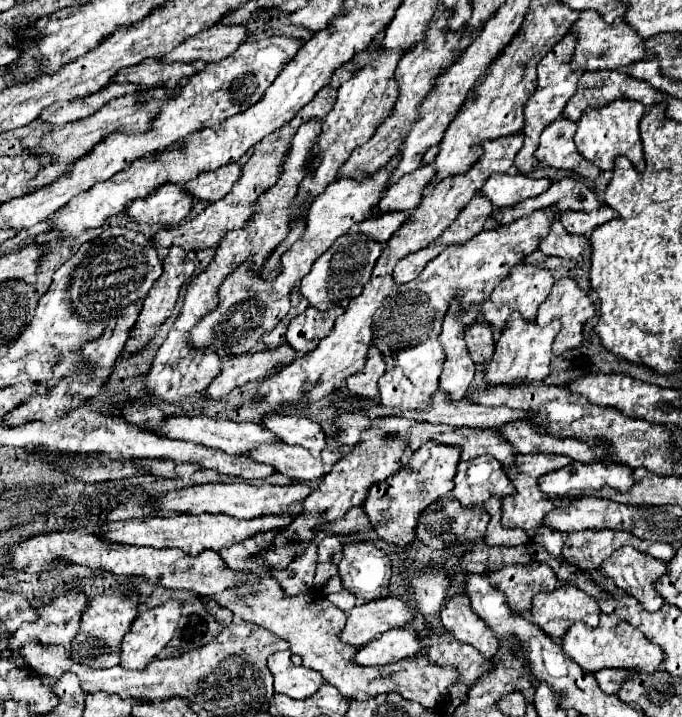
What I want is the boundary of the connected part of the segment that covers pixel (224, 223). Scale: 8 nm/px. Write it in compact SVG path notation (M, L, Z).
M345 64L343 68L339 68L339 70L333 74L329 86L321 88L321 90L317 92L317 96L315 96L307 106L303 106L293 120L289 120L289 122L287 122L283 128L279 128L277 132L265 136L265 138L255 146L255 152L251 154L251 158L249 158L249 160L245 162L245 166L241 168L239 180L235 182L233 190L231 190L223 200L217 200L217 202L209 204L201 214L197 214L197 216L195 216L193 220L189 220L189 222L183 222L181 226L159 230L159 232L153 236L153 246L155 246L155 248L181 246L183 250L201 250L201 248L209 248L209 246L217 248L217 244L221 242L221 238L223 238L229 230L235 230L235 228L239 228L239 226L245 226L245 222L251 218L251 214L253 214L253 210L255 210L253 204L255 204L257 196L263 194L263 190L267 190L269 186L273 186L273 184L277 182L277 176L279 176L279 172L281 172L281 162L283 162L283 158L285 158L285 154L287 154L287 150L289 150L289 142L291 142L293 134L297 132L297 128L299 128L303 122L307 122L309 118L315 118L315 116L323 118L323 116L331 110L331 106L333 106L333 102L335 102L337 88L339 88L345 80L349 80L357 68L359 68L359 66L355 66L355 64Z

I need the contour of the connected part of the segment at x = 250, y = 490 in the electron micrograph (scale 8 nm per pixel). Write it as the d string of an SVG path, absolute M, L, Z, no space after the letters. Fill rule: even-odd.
M295 482L289 486L251 486L251 484L201 484L201 486L189 486L181 490L171 490L165 496L161 496L157 502L167 512L185 512L185 514L229 514L233 518L255 518L259 514L299 514L303 508L303 500L307 494L311 494L311 486L305 482Z

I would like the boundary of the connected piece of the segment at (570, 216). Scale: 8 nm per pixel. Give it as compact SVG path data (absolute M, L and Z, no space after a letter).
M603 206L603 208L591 210L591 212L567 210L567 212L561 214L561 222L563 222L563 226L567 228L569 234L583 234L583 236L589 236L595 226L613 220L615 216L617 216L617 212L615 212L613 208Z

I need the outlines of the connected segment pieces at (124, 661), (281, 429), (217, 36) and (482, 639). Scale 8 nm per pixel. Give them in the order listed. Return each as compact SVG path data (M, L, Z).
M167 600L141 612L121 642L121 666L143 670L173 638L181 608L179 600Z
M269 414L263 418L263 426L269 428L275 436L279 436L285 444L299 444L311 450L311 454L315 456L319 456L321 450L327 446L325 430L309 418Z
M215 24L187 38L181 46L163 56L165 62L219 62L231 56L247 40L247 28Z
M465 594L449 598L445 608L441 610L441 622L447 628L447 632L455 636L455 640L459 640L463 644L471 644L485 658L493 658L497 654L497 650L499 650L497 636L471 610Z

